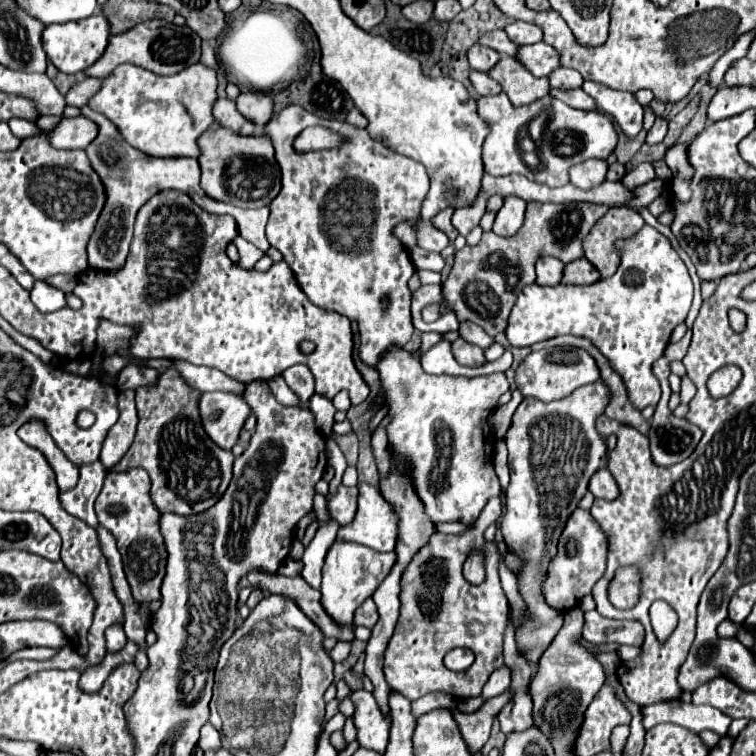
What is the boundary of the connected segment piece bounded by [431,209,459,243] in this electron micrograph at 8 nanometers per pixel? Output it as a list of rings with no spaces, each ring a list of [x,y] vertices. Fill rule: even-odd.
[[[443,209],[441,213],[437,213],[437,215],[431,219],[431,223],[433,223],[437,229],[441,229],[441,231],[449,237],[449,241],[453,243],[459,233],[457,233],[457,229],[451,225],[451,215],[453,215],[453,209]]]

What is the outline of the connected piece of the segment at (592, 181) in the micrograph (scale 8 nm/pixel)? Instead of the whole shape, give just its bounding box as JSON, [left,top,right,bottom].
[569,161,607,189]

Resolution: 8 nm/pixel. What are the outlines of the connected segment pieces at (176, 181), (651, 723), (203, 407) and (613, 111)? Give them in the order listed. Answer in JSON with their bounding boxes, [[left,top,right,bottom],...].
[[81,107,207,271],[643,701,749,737],[199,393,250,451],[583,81,643,137]]

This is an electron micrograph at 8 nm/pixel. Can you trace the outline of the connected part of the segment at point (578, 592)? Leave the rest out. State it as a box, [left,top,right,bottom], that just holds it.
[545,509,607,611]

